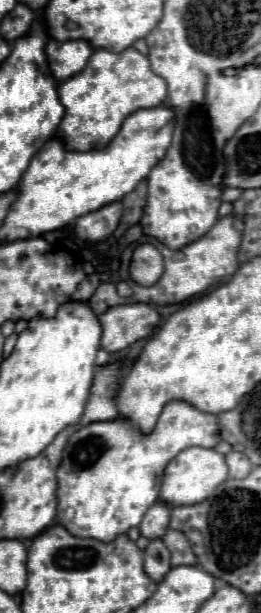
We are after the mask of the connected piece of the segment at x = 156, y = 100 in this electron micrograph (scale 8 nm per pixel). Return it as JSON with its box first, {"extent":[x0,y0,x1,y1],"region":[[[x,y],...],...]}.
{"extent":[60,47,166,151],"region":[[[128,47],[120,53],[96,49],[84,71],[60,83],[60,101],[66,107],[60,135],[72,151],[104,149],[118,133],[122,121],[138,109],[158,107],[166,99],[166,81],[156,75],[146,55]]]}

